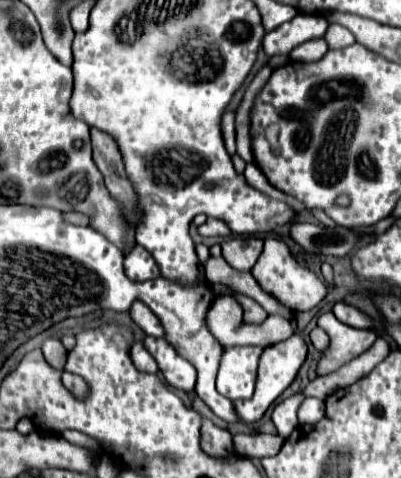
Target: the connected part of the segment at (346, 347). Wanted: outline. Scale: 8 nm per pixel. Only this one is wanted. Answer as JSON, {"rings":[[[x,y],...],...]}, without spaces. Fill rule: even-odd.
{"rings":[[[333,312],[321,314],[319,320],[317,320],[317,326],[321,326],[331,338],[329,350],[325,350],[325,354],[323,354],[321,362],[319,362],[319,368],[317,368],[319,374],[327,374],[327,372],[337,370],[345,362],[353,360],[355,356],[359,356],[367,348],[371,348],[373,342],[377,340],[375,332],[371,332],[371,330],[361,332],[357,328],[345,326],[343,322],[339,322],[335,318]]]}

